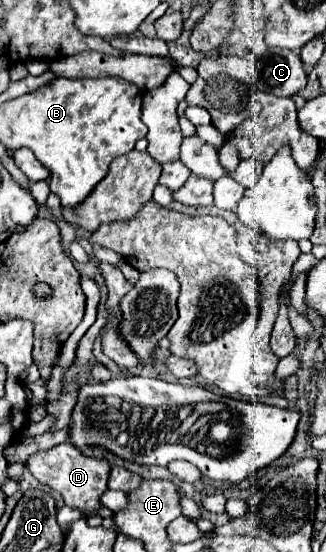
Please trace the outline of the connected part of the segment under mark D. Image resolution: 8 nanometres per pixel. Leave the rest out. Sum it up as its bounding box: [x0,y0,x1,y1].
[26,443,110,517]

